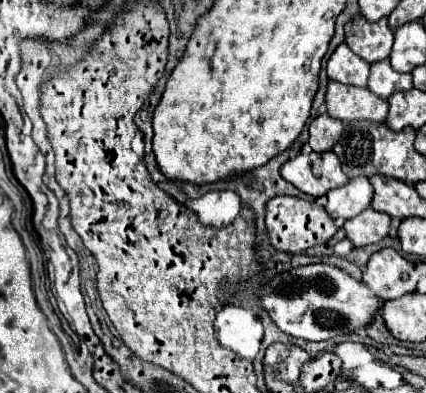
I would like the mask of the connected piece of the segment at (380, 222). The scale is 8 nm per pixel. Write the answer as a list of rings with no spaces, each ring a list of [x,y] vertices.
[[[371,207],[365,209],[363,213],[359,213],[357,217],[345,221],[345,225],[343,225],[347,239],[351,239],[351,243],[355,247],[379,243],[381,239],[387,237],[389,227],[391,227],[391,217],[385,213],[379,213]]]

